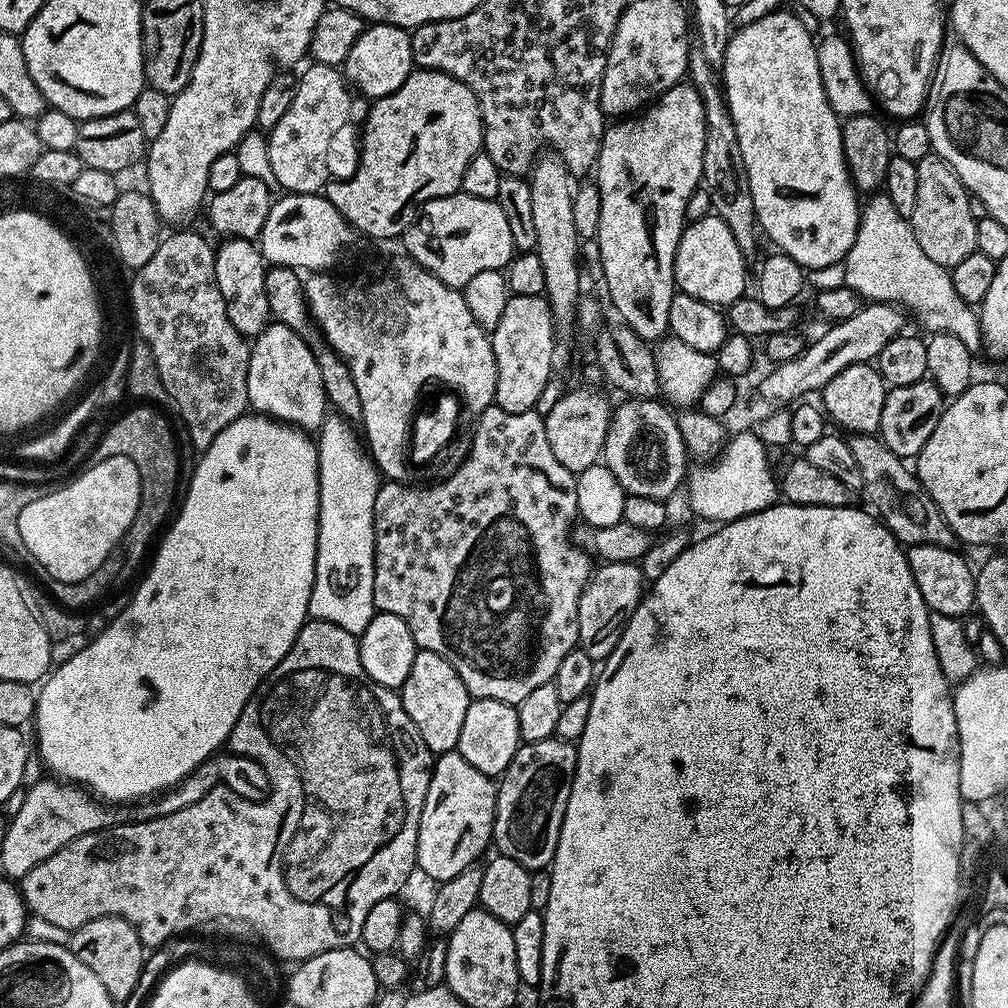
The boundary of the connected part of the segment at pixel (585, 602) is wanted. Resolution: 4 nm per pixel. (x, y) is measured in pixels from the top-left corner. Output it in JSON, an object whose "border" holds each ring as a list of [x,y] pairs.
{"border":[[[601,563],[582,590],[582,598],[578,598],[579,648],[586,650],[586,654],[590,654],[592,660],[604,661],[614,650],[614,646],[618,646],[624,627],[630,622],[634,610],[645,595],[646,579],[639,563]]]}

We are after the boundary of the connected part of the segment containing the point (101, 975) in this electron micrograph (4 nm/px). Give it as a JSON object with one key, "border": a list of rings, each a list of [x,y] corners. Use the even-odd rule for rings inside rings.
{"border":[[[117,916],[94,918],[94,922],[86,922],[86,926],[72,933],[70,947],[78,962],[90,969],[98,982],[102,982],[106,994],[110,994],[113,1002],[128,1000],[135,994],[140,984],[140,975],[144,972],[146,949],[138,938],[138,930],[134,930],[130,922]]]}

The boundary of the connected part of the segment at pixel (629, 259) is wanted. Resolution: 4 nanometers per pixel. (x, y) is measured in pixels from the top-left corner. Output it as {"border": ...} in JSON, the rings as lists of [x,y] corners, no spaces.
{"border":[[[681,82],[666,90],[661,96],[651,101],[639,114],[629,115],[627,118],[617,119],[609,123],[604,130],[604,137],[600,143],[600,153],[596,159],[594,169],[594,183],[601,196],[601,217],[598,218],[594,239],[601,248],[602,268],[605,271],[603,287],[608,287],[608,296],[616,307],[616,312],[621,321],[627,324],[634,334],[638,334],[643,340],[656,342],[668,332],[668,319],[670,318],[670,302],[677,291],[676,275],[674,274],[674,262],[680,236],[684,233],[686,221],[686,202],[690,194],[701,187],[702,178],[702,150],[706,150],[706,110],[698,90],[690,82]]]}

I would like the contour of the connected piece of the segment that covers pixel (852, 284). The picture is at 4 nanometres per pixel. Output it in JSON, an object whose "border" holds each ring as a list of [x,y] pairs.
{"border":[[[872,194],[863,201],[862,207],[860,209],[860,229],[856,232],[856,237],[854,238],[854,246],[850,246],[847,256],[843,259],[843,264],[845,266],[845,285],[850,290],[854,290],[857,296],[863,298],[868,302],[883,302],[886,304],[899,305],[901,309],[913,312],[922,323],[928,327],[927,331],[929,333],[933,332],[949,332],[957,336],[962,343],[965,344],[967,348],[973,350],[979,349],[981,347],[982,341],[980,338],[980,318],[977,309],[973,305],[962,302],[958,298],[958,294],[952,288],[952,277],[949,275],[945,269],[938,266],[938,262],[932,261],[930,258],[926,258],[926,254],[922,254],[922,246],[918,246],[918,238],[914,238],[914,230],[912,229],[911,223],[902,214],[898,214],[898,210],[894,210],[894,202],[890,202],[890,198],[883,194]]]}

